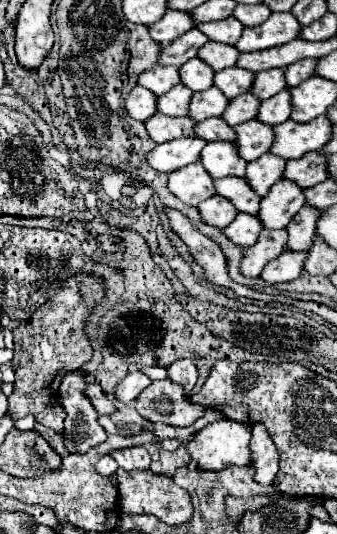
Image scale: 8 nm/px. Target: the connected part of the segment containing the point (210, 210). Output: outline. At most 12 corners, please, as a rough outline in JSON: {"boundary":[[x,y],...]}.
{"boundary":[[211,196],[199,212],[207,224],[227,228],[239,214],[231,200]]}

